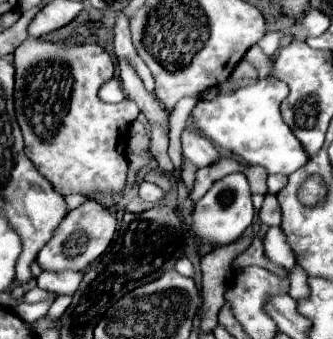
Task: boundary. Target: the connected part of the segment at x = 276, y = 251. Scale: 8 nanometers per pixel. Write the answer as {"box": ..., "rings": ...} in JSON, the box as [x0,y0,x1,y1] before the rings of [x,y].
{"box":[263,228,295,272],"rings":[[[269,228],[265,232],[265,236],[263,236],[263,248],[265,248],[265,256],[273,264],[277,264],[277,266],[285,268],[287,272],[291,272],[291,268],[295,266],[295,256],[289,250],[289,244],[285,242],[285,236],[283,236],[281,228]]]}

